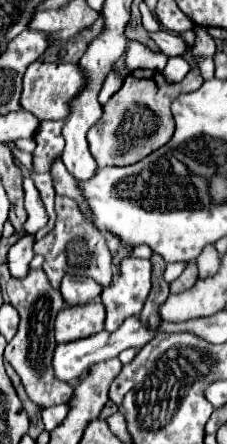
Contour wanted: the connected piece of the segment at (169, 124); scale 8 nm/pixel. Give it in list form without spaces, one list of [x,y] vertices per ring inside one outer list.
[[[192,67],[190,73],[184,77],[182,83],[170,85],[164,81],[162,73],[156,71],[132,71],[118,93],[110,97],[110,101],[104,105],[104,115],[98,125],[94,125],[88,131],[88,143],[90,153],[96,159],[100,167],[108,165],[134,165],[140,159],[148,157],[162,145],[166,145],[172,139],[174,133],[174,119],[170,113],[172,101],[182,93],[192,93],[200,89],[204,83],[202,75],[198,73],[198,67]]]

